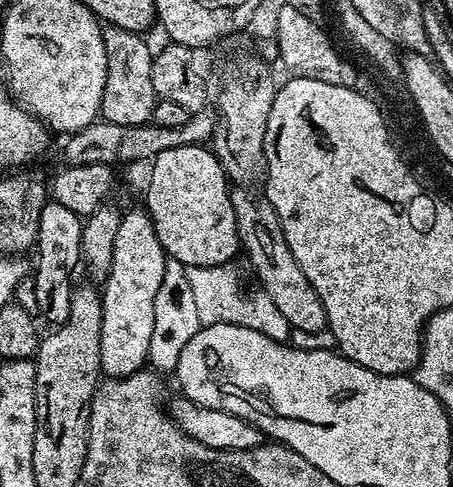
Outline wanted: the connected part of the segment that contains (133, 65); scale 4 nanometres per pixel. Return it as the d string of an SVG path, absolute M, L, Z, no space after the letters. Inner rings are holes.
M103 26L104 53L106 54L106 80L102 98L101 118L116 125L140 126L152 120L156 96L152 89L152 61L155 52L136 31Z

